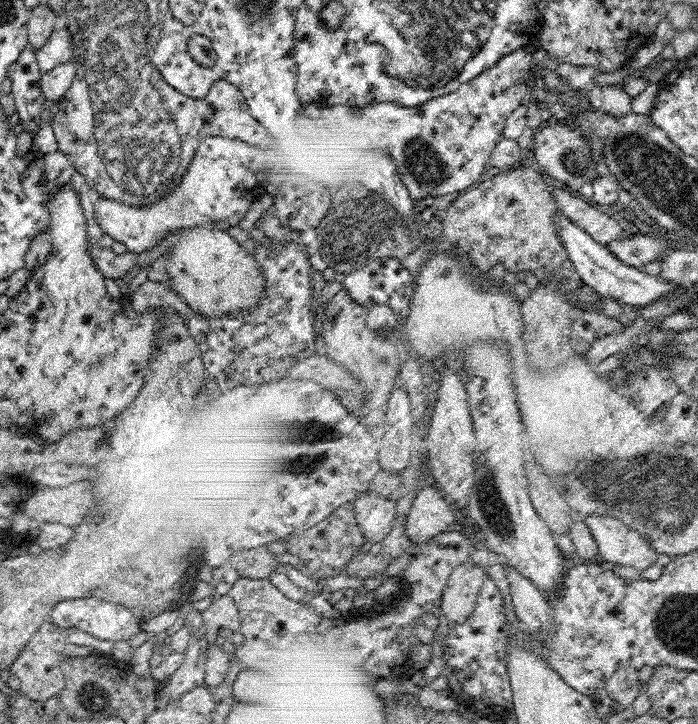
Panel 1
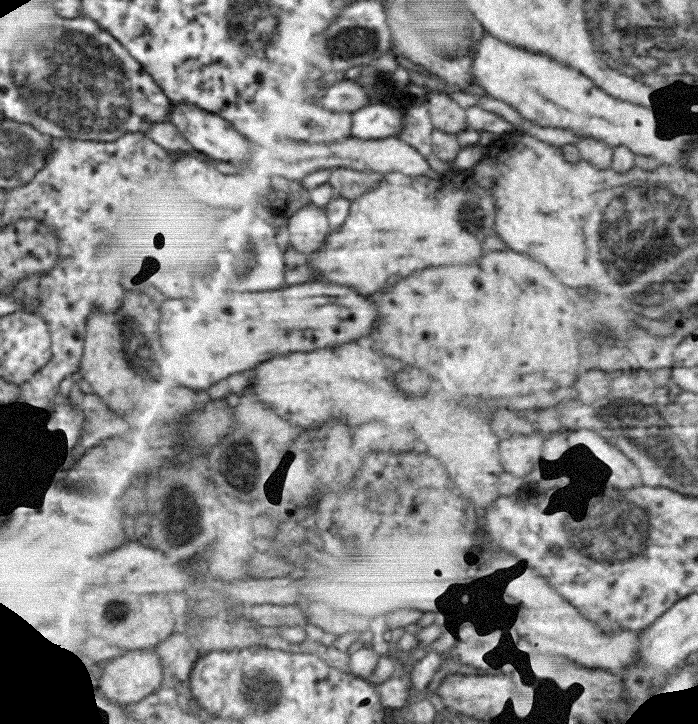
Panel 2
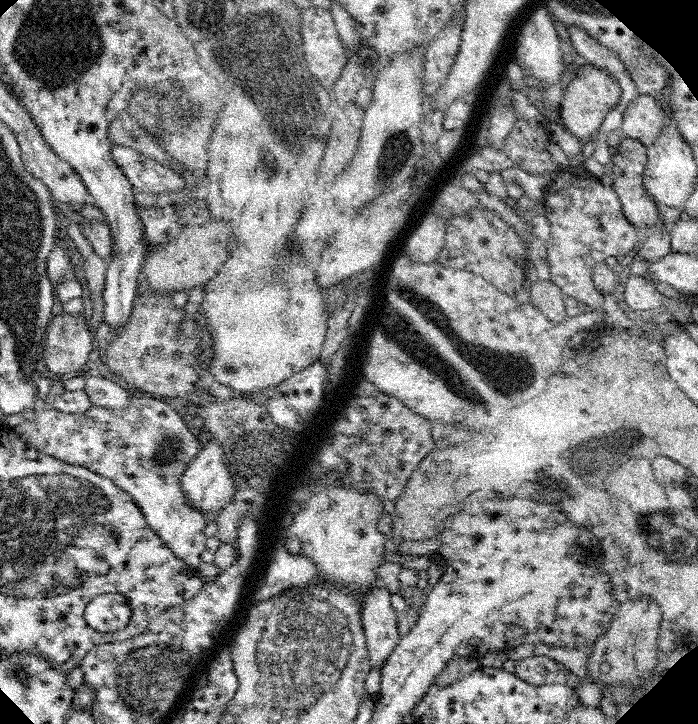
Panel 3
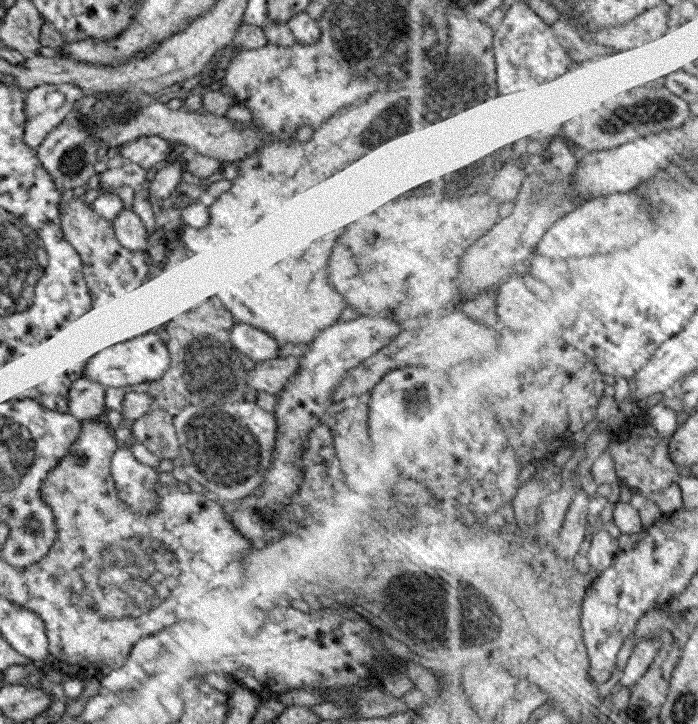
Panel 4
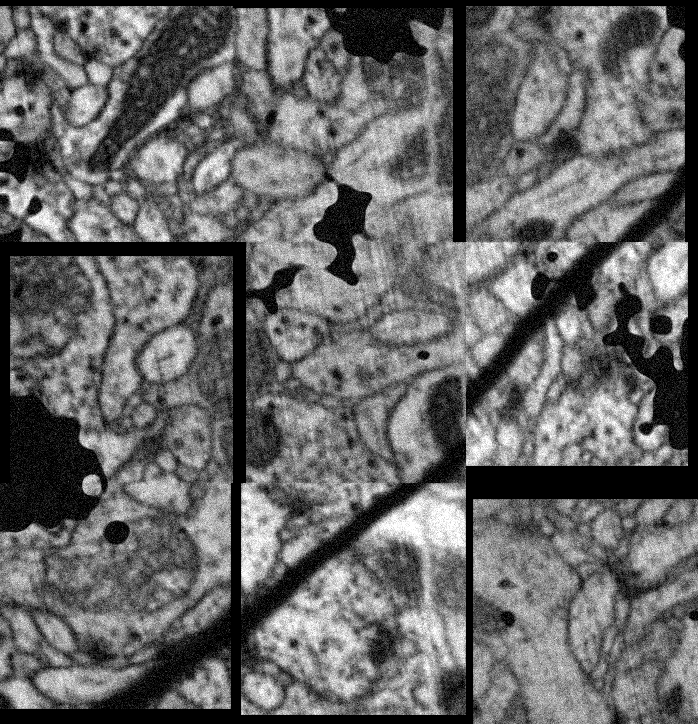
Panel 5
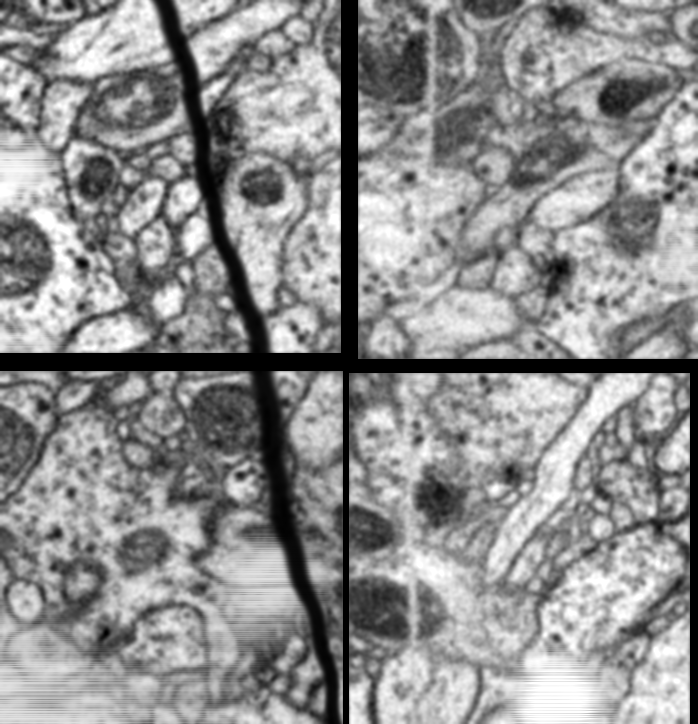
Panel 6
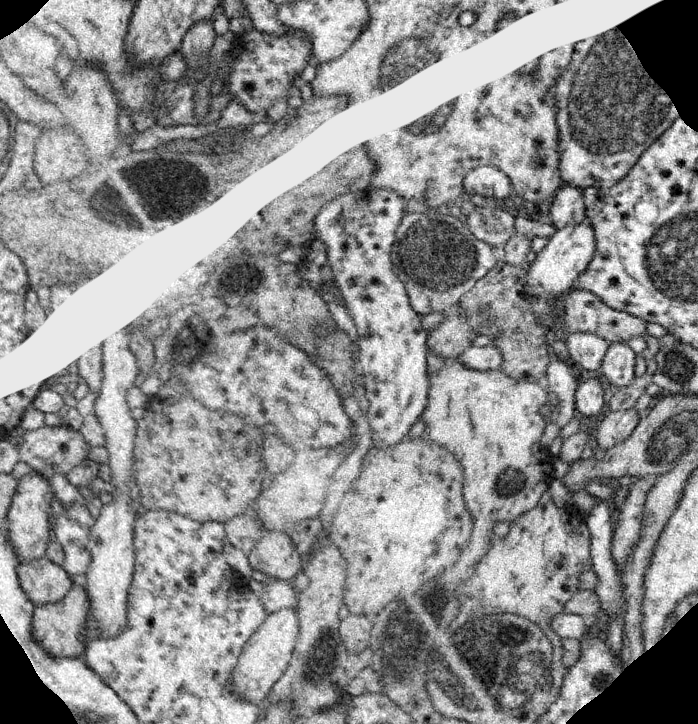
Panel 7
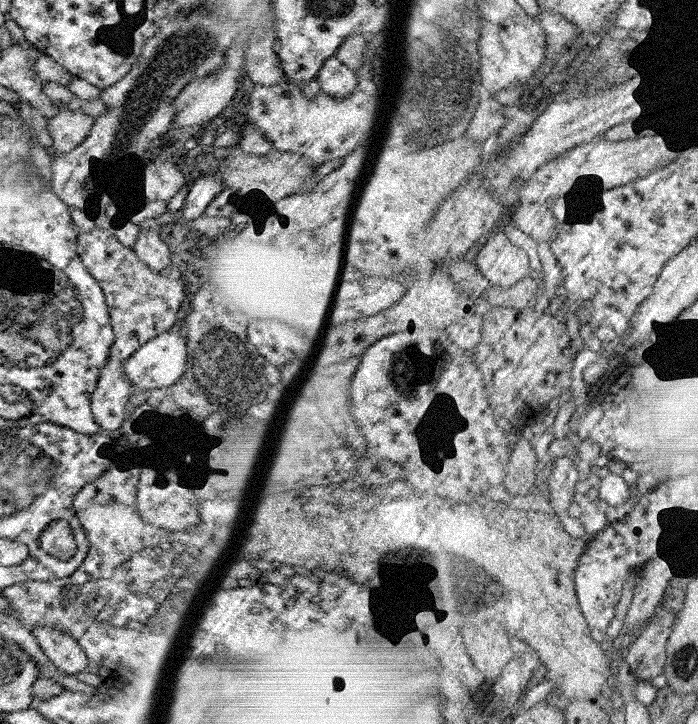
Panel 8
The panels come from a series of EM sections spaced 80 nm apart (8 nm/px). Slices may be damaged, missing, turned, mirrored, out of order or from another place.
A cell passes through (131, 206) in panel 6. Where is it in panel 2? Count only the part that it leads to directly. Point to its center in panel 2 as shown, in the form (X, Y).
(349, 96)

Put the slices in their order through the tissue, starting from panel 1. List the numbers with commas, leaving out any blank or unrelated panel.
1, 3, 5, 8, 4, 7, 6, 2

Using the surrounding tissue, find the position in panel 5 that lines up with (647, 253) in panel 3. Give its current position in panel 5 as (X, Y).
(642, 507)

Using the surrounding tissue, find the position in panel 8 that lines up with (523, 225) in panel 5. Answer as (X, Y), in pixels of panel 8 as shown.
(499, 178)

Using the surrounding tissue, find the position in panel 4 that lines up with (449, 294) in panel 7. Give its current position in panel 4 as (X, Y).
(229, 409)

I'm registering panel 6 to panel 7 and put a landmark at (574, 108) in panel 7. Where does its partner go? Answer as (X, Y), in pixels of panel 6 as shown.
(21, 464)

